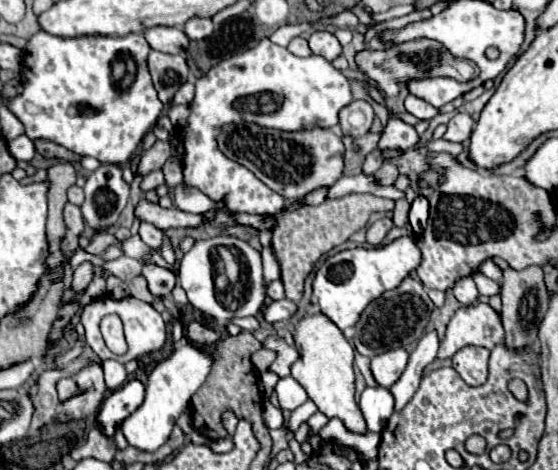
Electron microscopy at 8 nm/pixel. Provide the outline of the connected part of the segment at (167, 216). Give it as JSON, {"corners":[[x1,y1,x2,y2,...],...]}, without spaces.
{"corners":[[145,198,139,200,137,208,135,208,135,216,139,216,145,222,155,224,161,230,167,228,197,228,203,222,211,222,215,218,217,208,207,210,205,214,189,214,189,212,181,212,179,208,161,208,159,204,151,204]]}

